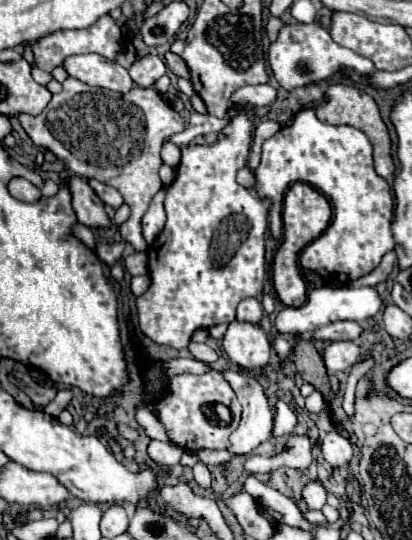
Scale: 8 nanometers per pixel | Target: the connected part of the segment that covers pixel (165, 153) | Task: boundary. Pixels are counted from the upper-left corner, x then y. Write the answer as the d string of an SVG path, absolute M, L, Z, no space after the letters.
M166 141L164 147L162 147L162 161L168 163L170 167L176 167L176 165L180 163L180 151L182 151L182 147L184 147L184 145Z

